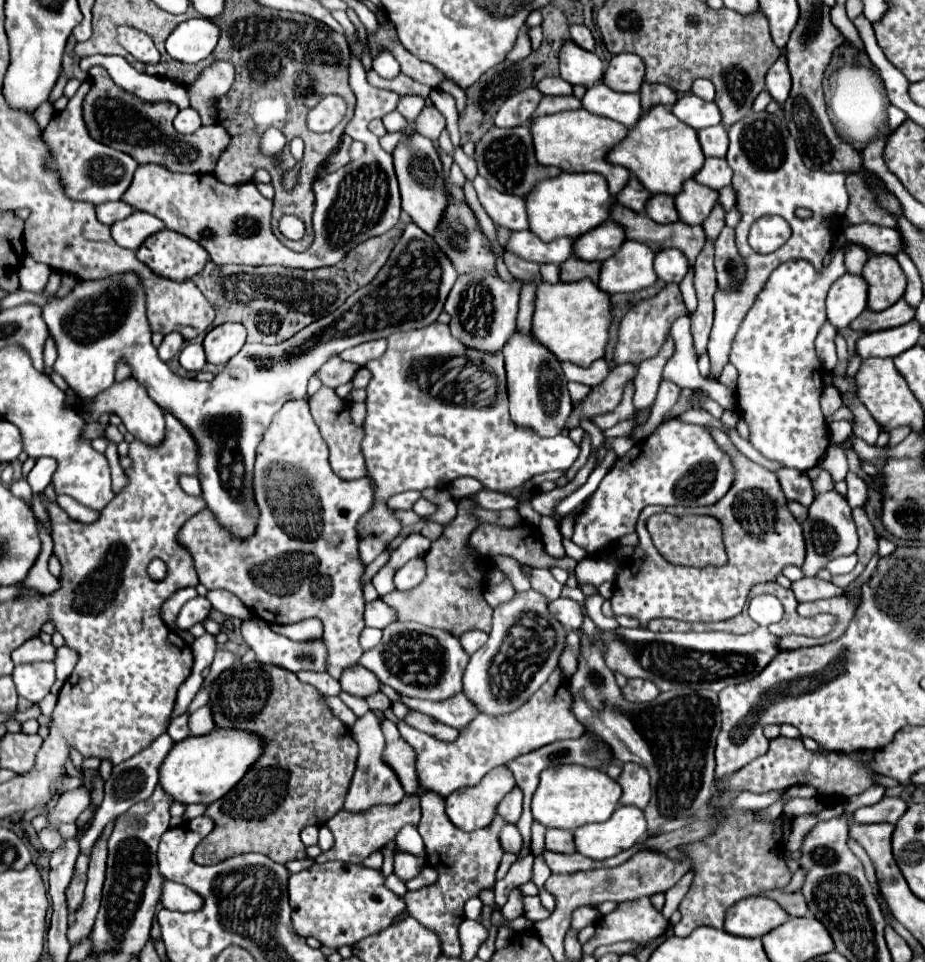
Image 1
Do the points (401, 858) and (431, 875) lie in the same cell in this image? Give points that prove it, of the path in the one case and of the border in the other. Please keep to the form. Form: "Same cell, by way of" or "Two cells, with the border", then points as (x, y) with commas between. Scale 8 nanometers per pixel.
Two cells, with the border (405, 882), (410, 881), (410, 879), (414, 879), (414, 877), (417, 877), (420, 874), (420, 871), (422, 871), (422, 869), (425, 867), (425, 864)

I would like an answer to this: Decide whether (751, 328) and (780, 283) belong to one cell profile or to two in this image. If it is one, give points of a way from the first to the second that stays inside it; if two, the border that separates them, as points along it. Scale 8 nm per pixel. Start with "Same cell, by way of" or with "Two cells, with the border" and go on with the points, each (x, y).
Same cell, by way of (761, 313)

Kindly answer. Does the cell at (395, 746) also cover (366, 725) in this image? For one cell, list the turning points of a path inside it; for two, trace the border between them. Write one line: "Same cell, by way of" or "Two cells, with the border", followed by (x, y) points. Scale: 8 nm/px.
Two cells, with the border (380, 725), (382, 733), (386, 738), (386, 748), (383, 754), (384, 761), (398, 775), (405, 795)

